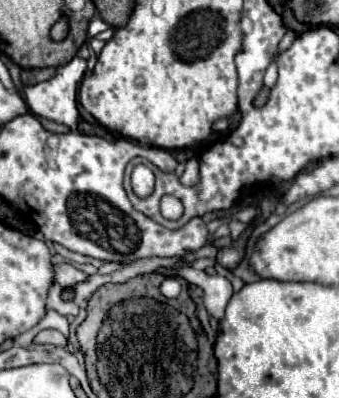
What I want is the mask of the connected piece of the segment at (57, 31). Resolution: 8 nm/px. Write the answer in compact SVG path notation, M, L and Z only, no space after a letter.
M63 16L51 29L50 36L54 41L61 41L67 36L69 25L66 16Z

